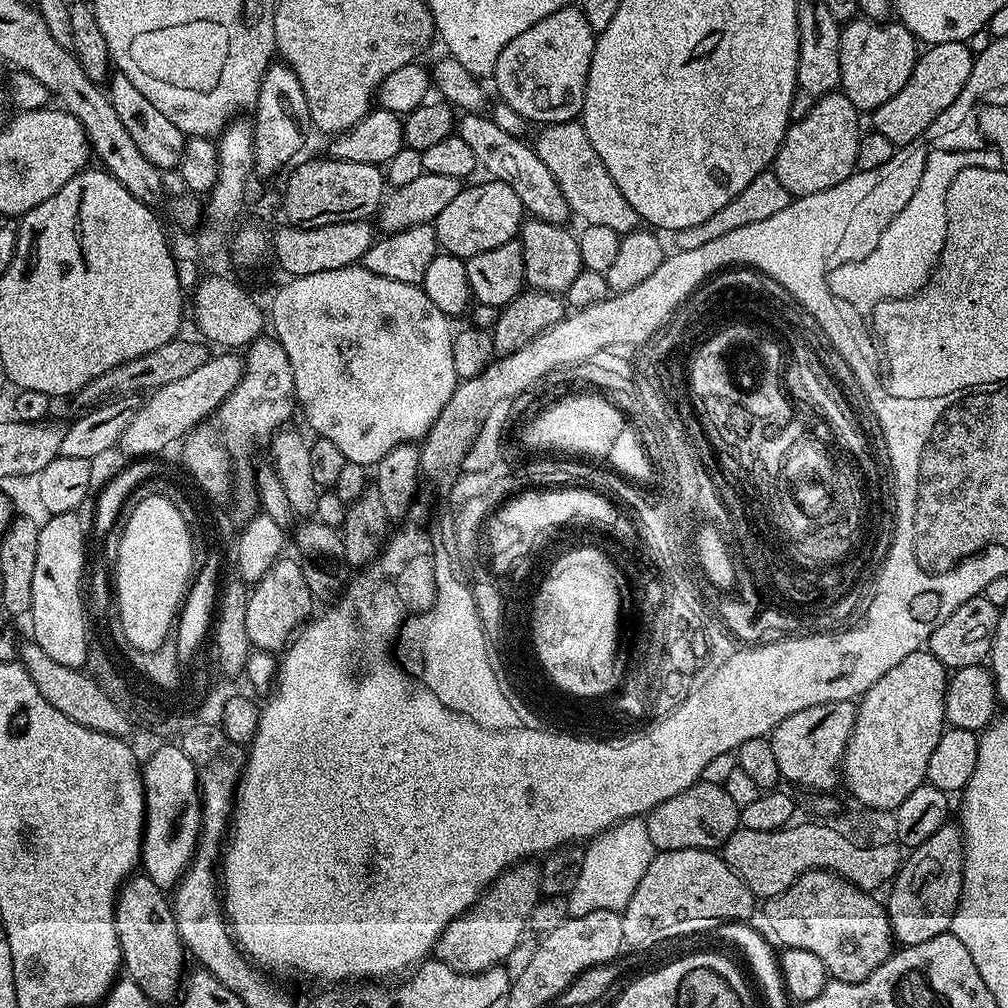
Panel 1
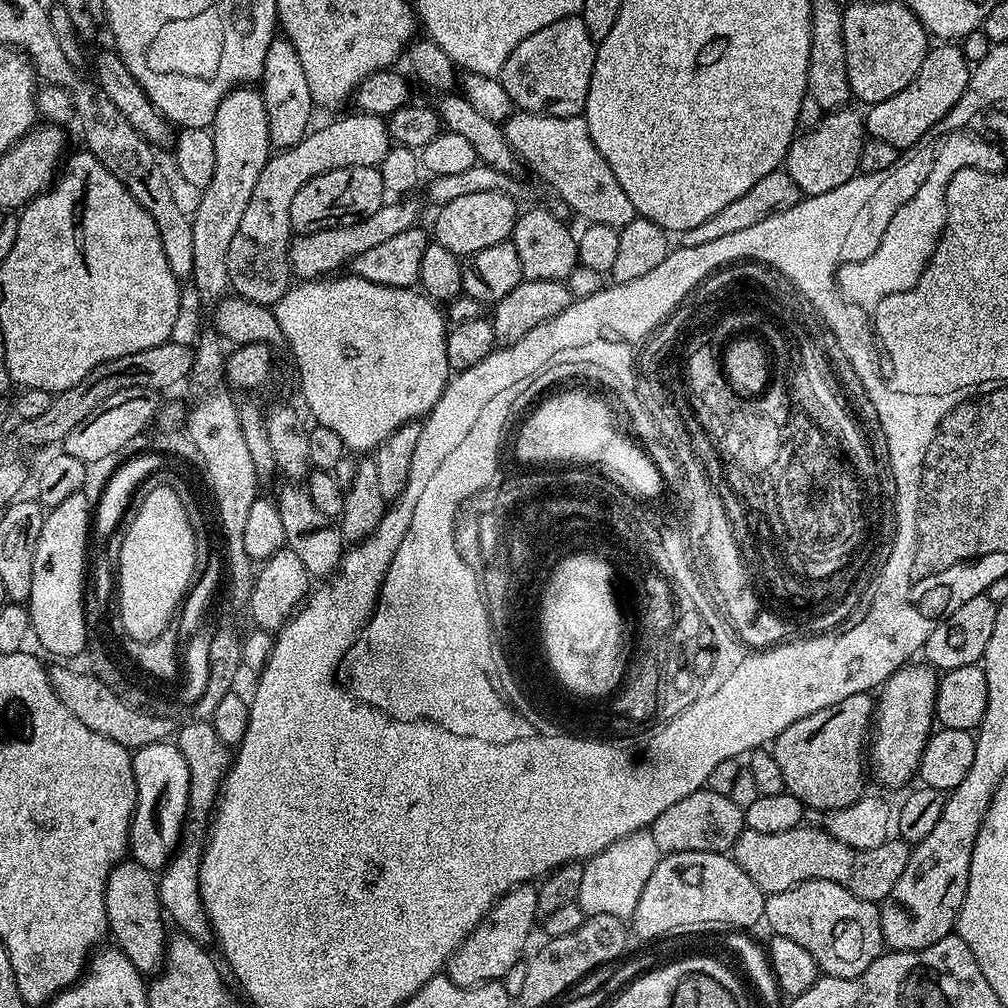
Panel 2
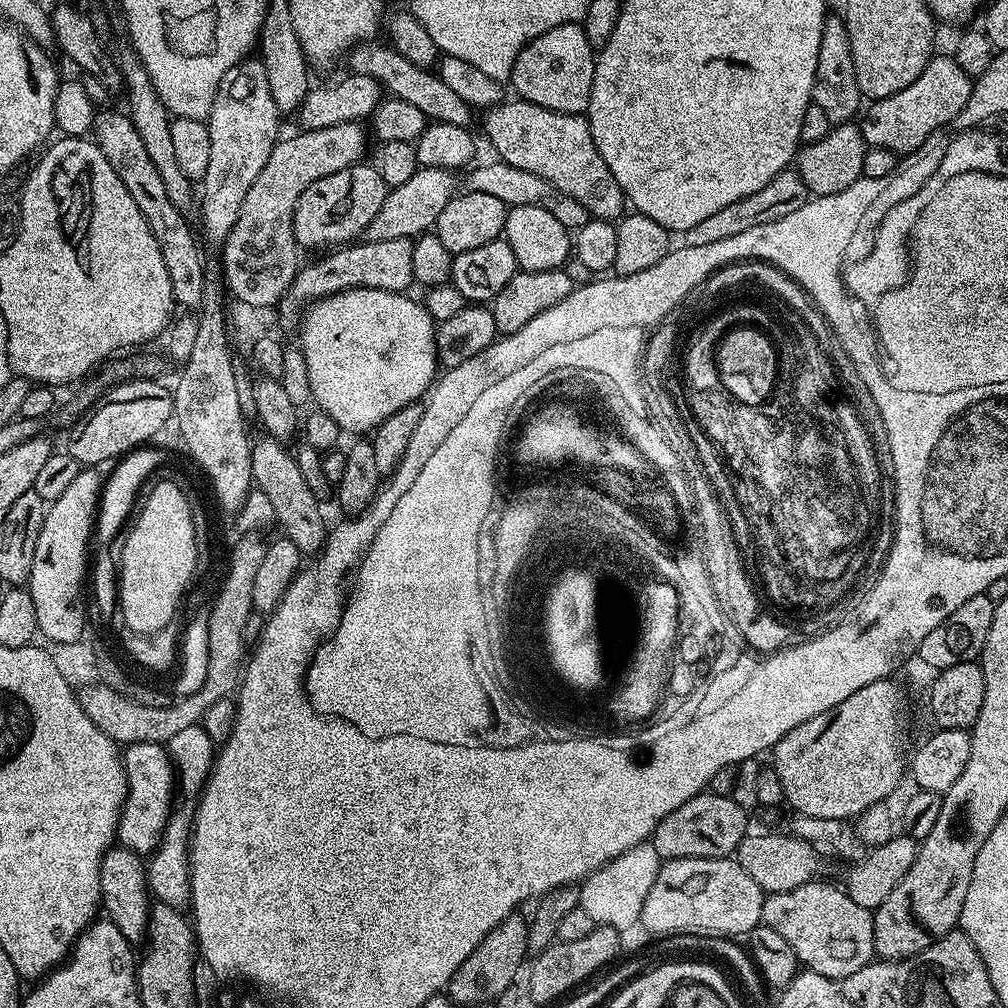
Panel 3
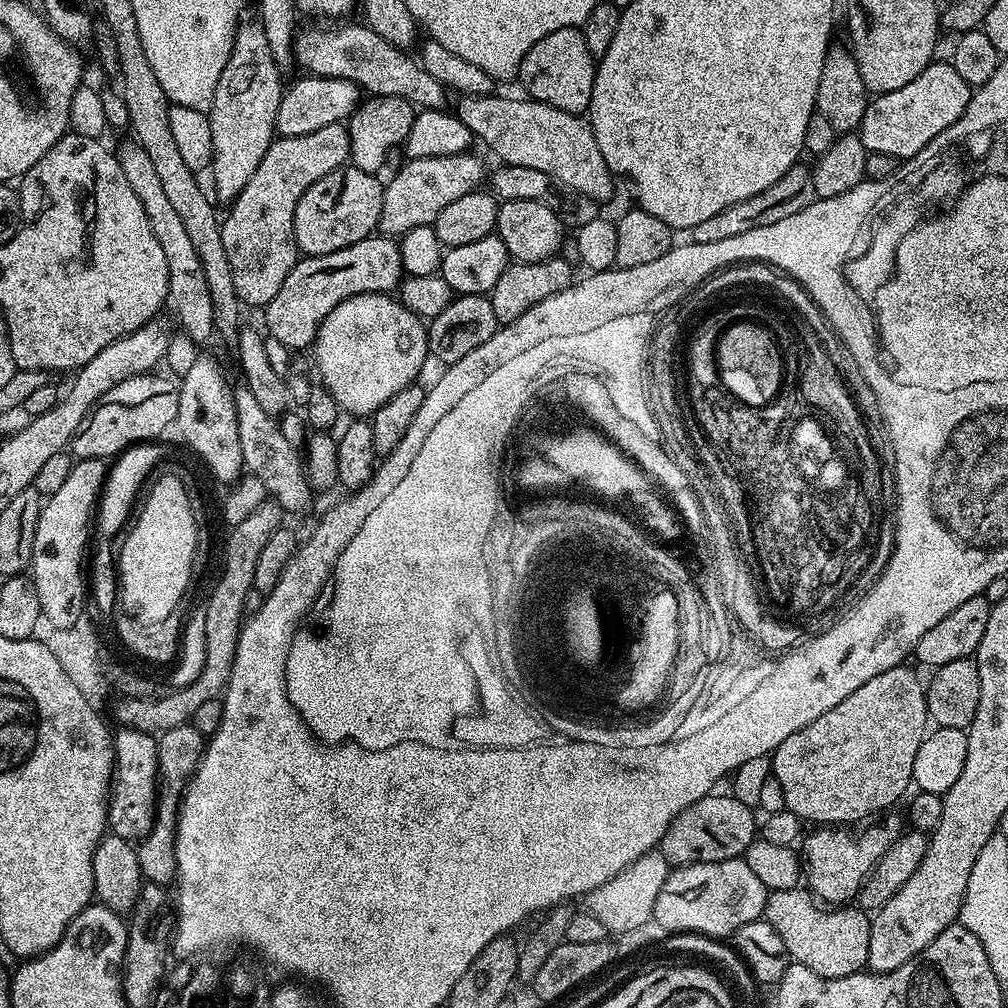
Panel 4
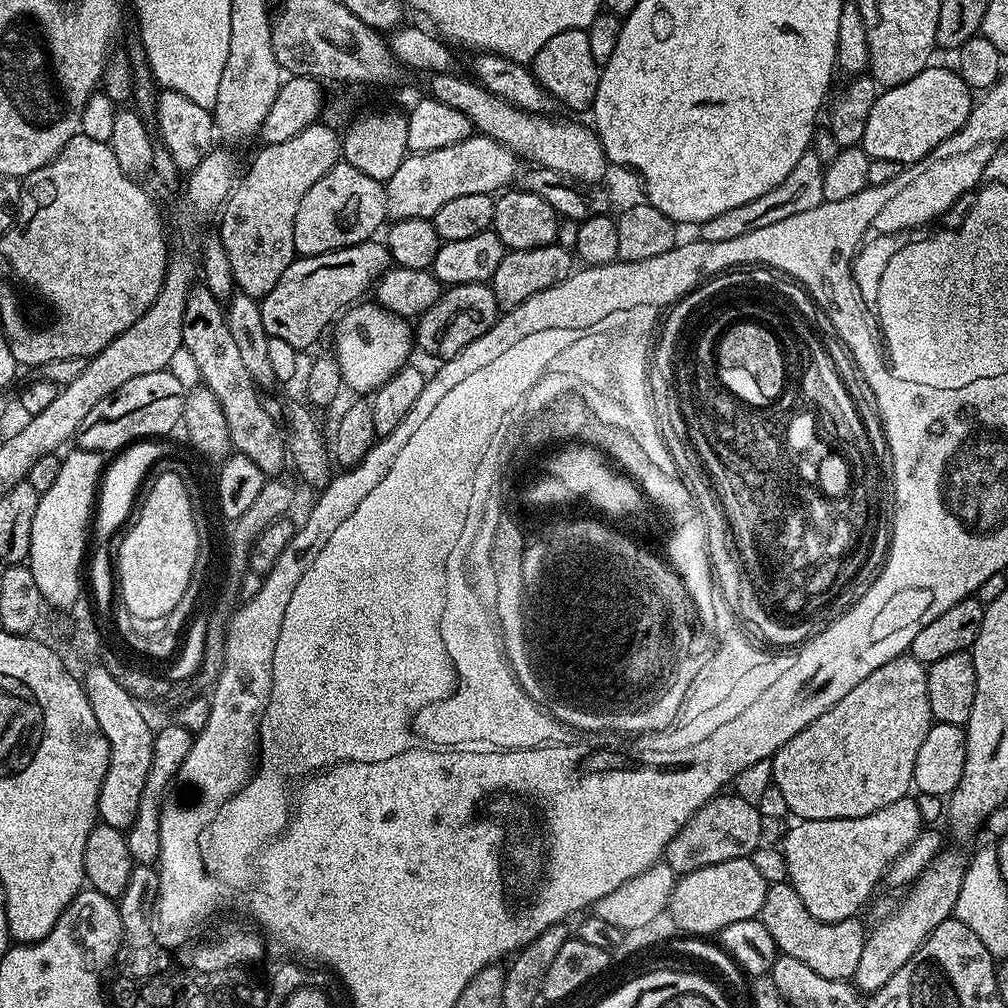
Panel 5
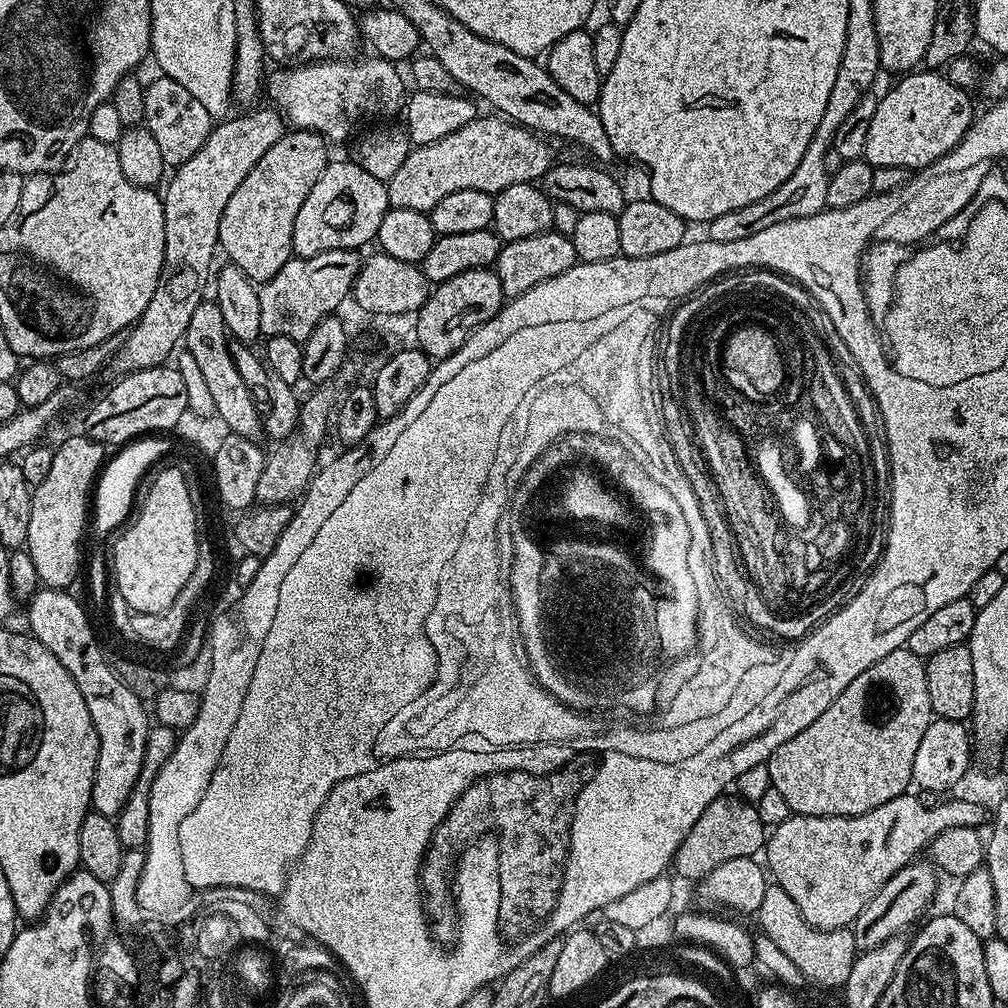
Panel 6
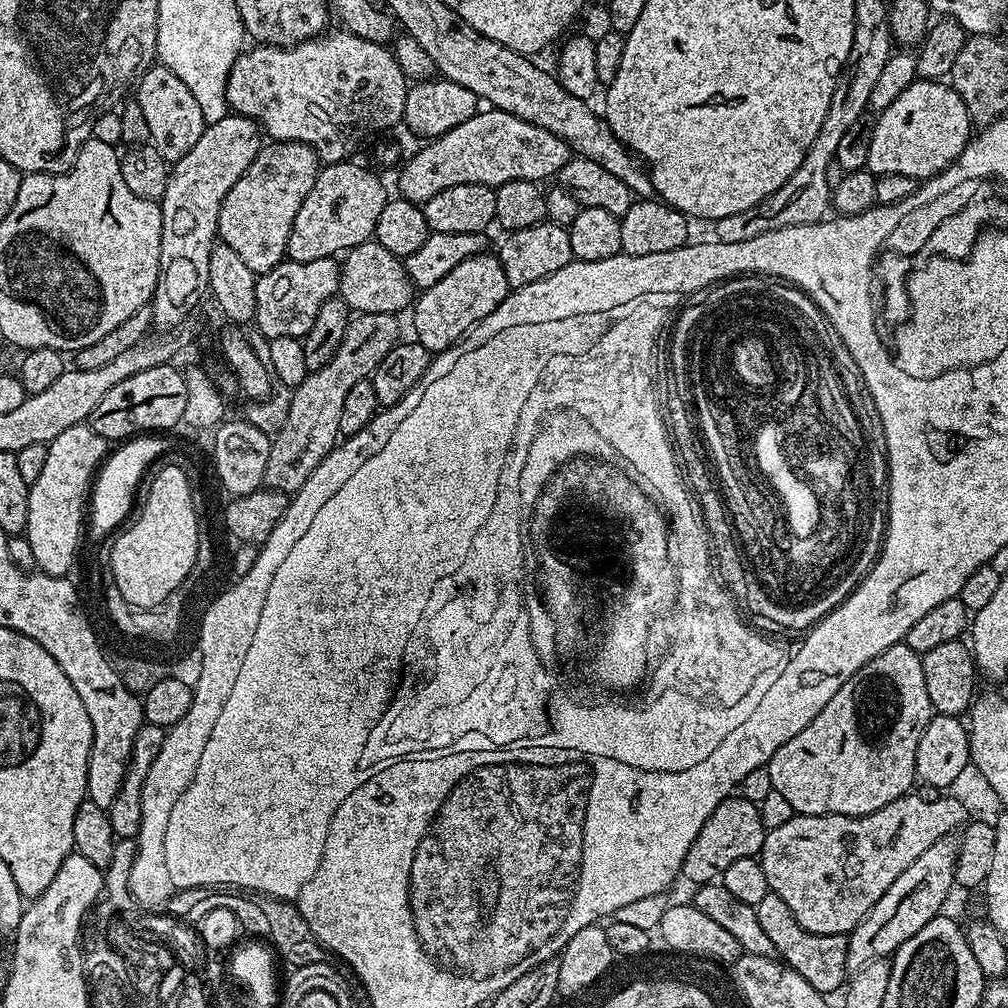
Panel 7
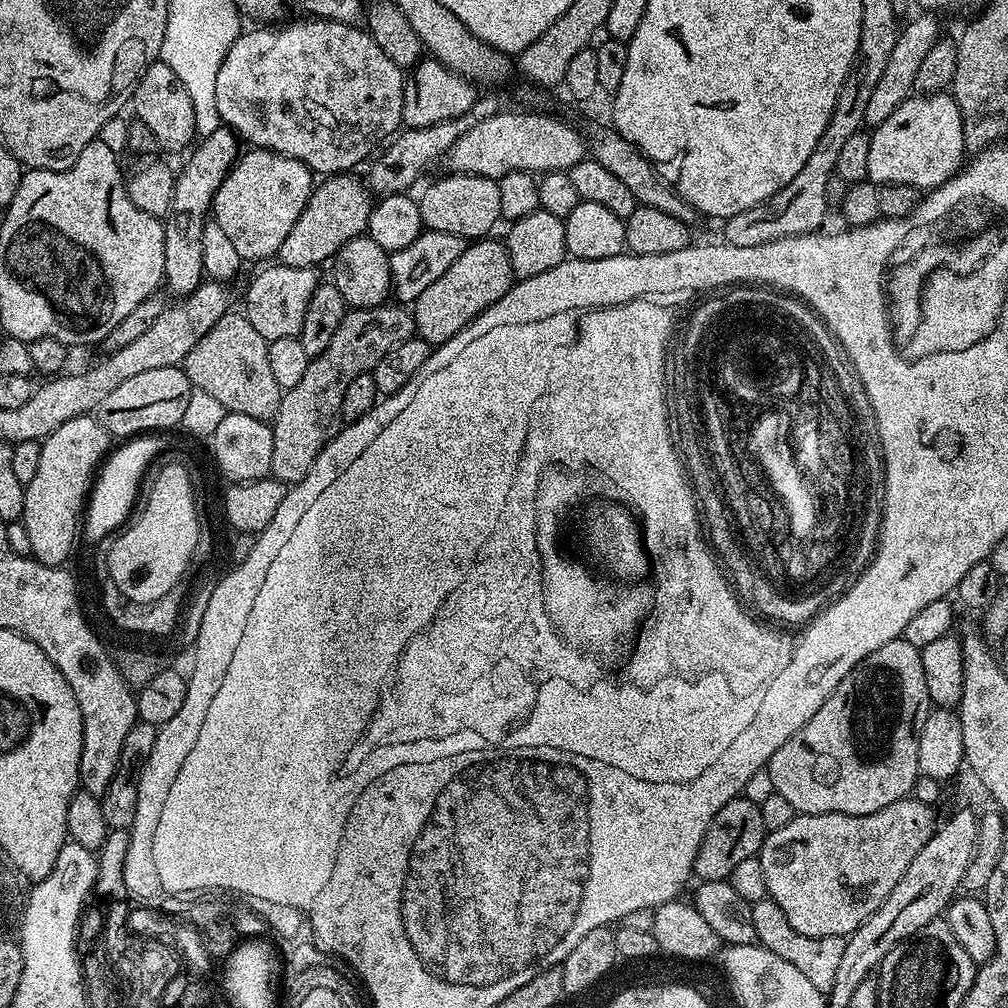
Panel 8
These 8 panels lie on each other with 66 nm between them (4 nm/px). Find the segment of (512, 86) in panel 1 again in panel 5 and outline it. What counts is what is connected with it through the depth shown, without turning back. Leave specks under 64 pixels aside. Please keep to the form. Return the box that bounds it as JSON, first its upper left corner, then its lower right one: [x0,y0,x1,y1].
[530,28,600,113]

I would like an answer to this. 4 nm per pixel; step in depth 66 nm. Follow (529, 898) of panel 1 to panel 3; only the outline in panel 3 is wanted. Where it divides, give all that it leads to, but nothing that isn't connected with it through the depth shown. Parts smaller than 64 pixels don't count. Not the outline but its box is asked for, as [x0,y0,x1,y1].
[446,914,530,1005]

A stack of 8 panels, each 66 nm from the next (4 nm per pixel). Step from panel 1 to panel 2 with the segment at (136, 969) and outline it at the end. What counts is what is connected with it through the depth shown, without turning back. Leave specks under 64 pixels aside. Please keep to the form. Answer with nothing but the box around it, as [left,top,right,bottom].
[104,858,166,974]

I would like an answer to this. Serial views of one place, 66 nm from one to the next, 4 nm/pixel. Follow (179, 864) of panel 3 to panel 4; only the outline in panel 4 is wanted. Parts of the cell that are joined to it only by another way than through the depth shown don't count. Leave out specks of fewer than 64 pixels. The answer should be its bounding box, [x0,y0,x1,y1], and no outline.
[135,722,206,886]

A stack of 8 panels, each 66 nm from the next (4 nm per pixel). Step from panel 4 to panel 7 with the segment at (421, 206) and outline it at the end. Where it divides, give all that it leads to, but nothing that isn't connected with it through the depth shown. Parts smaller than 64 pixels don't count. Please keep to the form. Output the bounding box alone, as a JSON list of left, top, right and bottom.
[400,107,570,205]

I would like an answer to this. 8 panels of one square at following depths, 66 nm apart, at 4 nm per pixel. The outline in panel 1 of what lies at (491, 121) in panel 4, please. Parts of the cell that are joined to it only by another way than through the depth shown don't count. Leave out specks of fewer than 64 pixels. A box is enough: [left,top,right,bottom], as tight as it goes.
[534,120,641,234]

